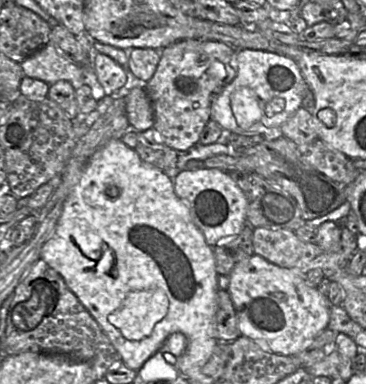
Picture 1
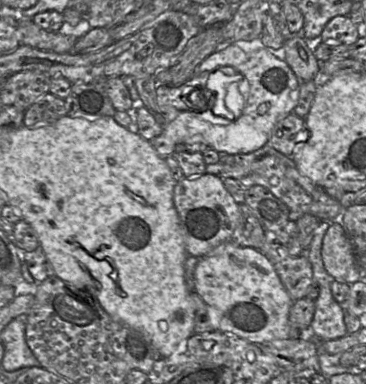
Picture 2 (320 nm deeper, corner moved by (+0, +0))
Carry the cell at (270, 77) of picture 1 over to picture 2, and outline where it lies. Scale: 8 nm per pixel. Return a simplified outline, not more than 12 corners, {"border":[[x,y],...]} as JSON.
{"border":[[235,43],[194,73],[230,67],[249,81],[240,115],[180,111],[149,142],[246,154],[292,114],[300,80],[266,48]]}

